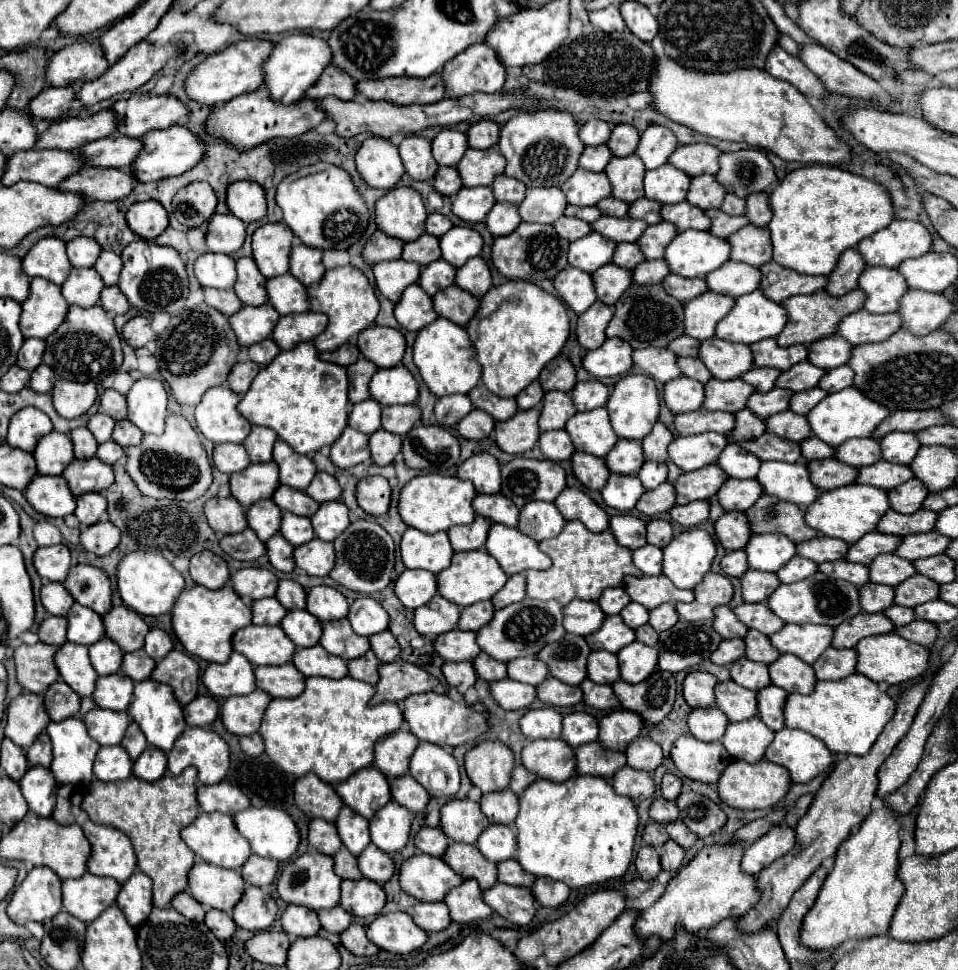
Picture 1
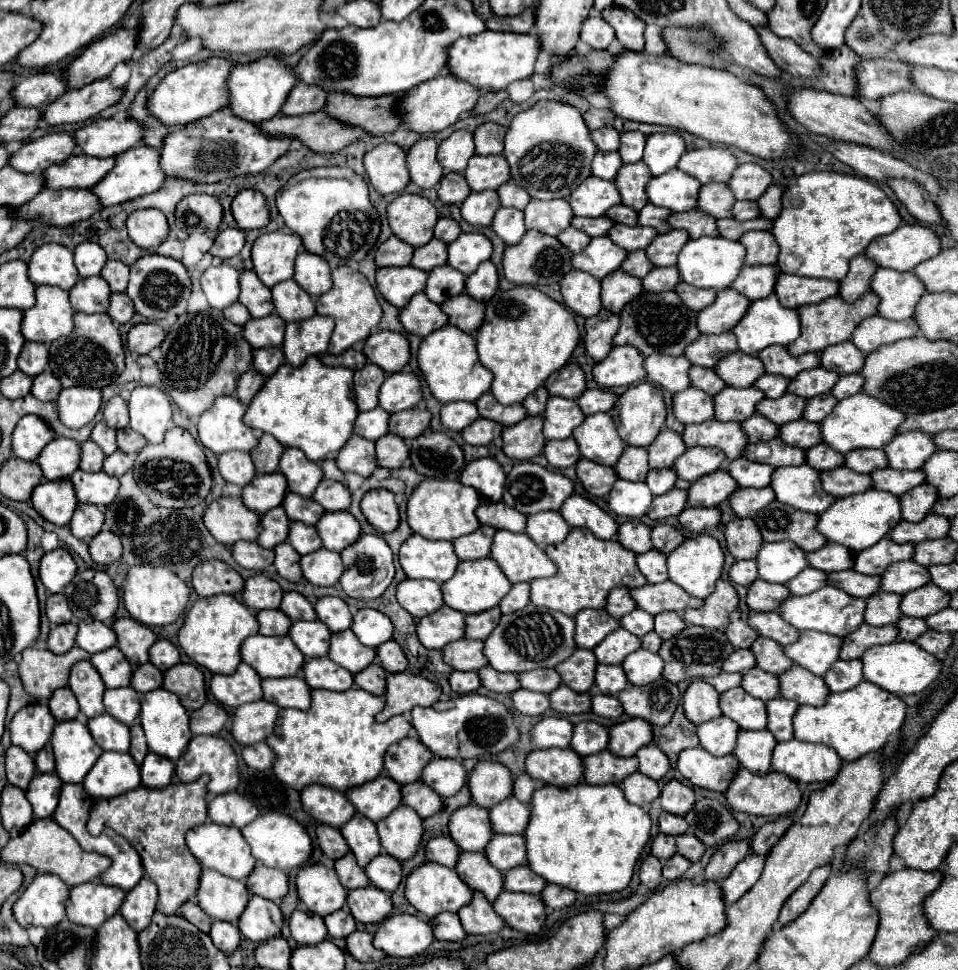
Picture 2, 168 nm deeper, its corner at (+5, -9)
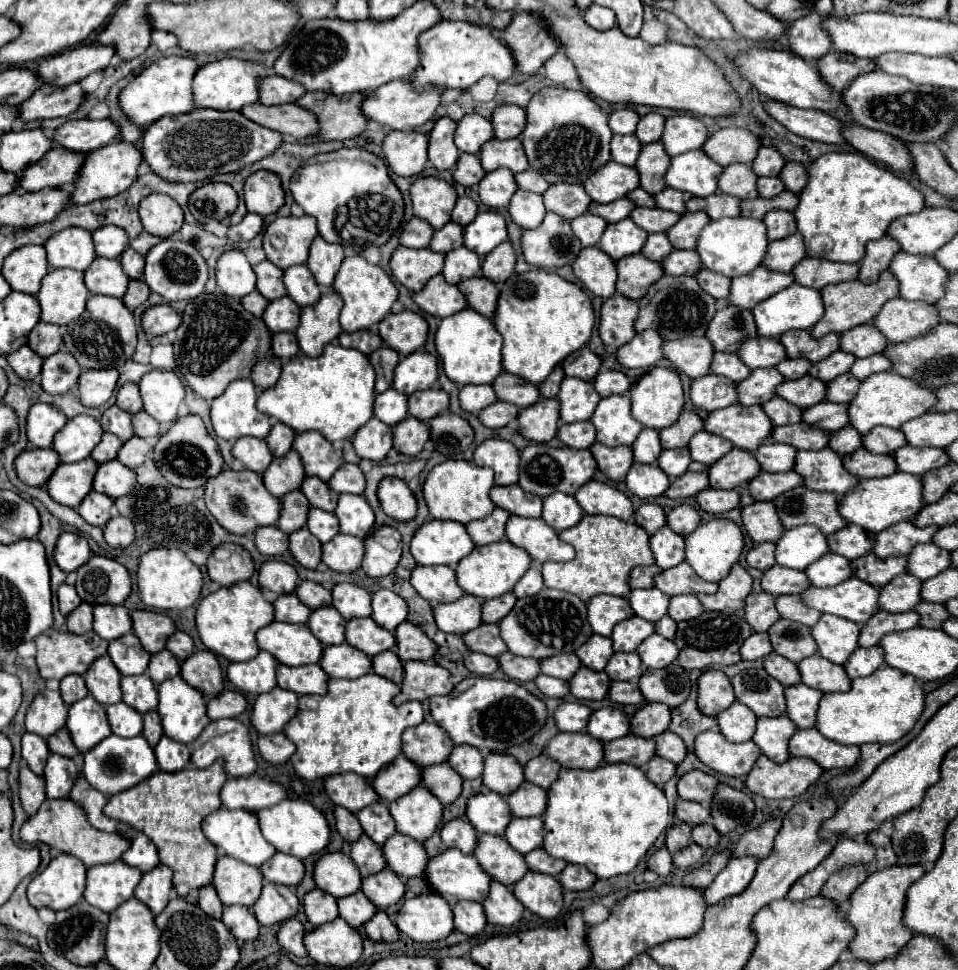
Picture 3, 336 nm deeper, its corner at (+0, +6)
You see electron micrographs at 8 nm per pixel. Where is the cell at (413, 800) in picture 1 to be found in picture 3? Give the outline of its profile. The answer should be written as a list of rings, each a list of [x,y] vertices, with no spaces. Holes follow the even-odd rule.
[[[446,762],[422,768],[420,784],[428,788],[444,806],[452,804],[462,790],[462,778]]]

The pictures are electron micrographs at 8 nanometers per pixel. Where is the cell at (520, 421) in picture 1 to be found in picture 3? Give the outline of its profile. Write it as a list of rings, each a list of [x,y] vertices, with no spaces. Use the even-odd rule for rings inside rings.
[[[538,400],[518,414],[520,434],[532,442],[550,442],[558,430],[558,400]]]

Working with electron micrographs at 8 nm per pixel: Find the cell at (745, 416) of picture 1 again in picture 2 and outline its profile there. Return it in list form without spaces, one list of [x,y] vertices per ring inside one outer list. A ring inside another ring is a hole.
[[[755,413],[753,417],[749,417],[749,419],[743,421],[741,425],[743,425],[743,431],[747,433],[747,437],[749,437],[751,443],[769,441],[769,439],[779,437],[779,425],[771,423],[769,419],[761,417],[759,413]]]

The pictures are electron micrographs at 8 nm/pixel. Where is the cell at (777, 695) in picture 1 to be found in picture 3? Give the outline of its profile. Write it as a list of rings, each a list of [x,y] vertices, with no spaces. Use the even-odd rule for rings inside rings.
[[[798,682],[794,686],[788,686],[784,690],[784,696],[786,696],[786,716],[796,724],[796,728],[812,728],[822,692]]]

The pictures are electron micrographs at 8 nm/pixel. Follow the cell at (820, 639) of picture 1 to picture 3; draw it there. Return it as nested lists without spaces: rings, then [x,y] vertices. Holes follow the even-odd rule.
[[[822,614],[812,626],[812,638],[822,658],[832,664],[844,664],[858,646],[858,624],[834,614]]]

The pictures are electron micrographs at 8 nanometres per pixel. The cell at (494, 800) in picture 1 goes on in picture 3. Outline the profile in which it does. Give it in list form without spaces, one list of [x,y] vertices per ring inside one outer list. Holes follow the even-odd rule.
[[[522,782],[518,790],[506,796],[506,802],[510,804],[514,818],[541,817],[546,808],[546,790],[530,782]]]

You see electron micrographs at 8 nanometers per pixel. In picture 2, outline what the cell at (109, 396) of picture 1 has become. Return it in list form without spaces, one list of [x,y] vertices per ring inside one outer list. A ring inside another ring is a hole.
[[[115,395],[103,409],[103,417],[105,423],[109,423],[109,427],[113,429],[125,429],[129,425],[129,409],[127,409],[127,401],[123,401],[119,395]]]

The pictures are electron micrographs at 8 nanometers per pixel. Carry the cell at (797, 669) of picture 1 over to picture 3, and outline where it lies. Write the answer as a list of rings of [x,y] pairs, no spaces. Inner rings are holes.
[[[808,656],[798,664],[802,682],[820,692],[846,692],[850,688],[850,680],[842,666],[830,664],[830,660],[822,656]]]

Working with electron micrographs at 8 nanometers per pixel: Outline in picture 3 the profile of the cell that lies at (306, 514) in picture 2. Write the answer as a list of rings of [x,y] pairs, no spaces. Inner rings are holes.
[[[304,478],[300,492],[308,498],[310,506],[326,510],[326,512],[334,512],[336,504],[338,504],[338,492],[334,492],[326,482],[318,480],[318,478]]]

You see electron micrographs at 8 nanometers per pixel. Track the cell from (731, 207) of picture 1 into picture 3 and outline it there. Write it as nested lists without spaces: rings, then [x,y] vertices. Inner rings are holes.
[[[758,178],[756,188],[762,198],[774,198],[776,194],[780,194],[784,190],[784,184],[780,178]]]

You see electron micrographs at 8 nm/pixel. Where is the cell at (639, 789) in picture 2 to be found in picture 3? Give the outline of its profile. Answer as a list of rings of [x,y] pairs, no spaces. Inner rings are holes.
[[[652,756],[650,762],[644,766],[644,772],[646,772],[648,780],[652,780],[656,786],[662,786],[674,776],[676,764],[668,762],[668,760],[662,760],[660,756]]]

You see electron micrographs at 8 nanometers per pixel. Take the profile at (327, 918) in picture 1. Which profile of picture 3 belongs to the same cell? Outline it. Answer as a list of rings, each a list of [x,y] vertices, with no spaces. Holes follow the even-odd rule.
[[[358,890],[352,896],[338,900],[340,918],[344,918],[352,928],[358,928],[364,924],[364,920],[370,920],[376,914],[376,906]]]

